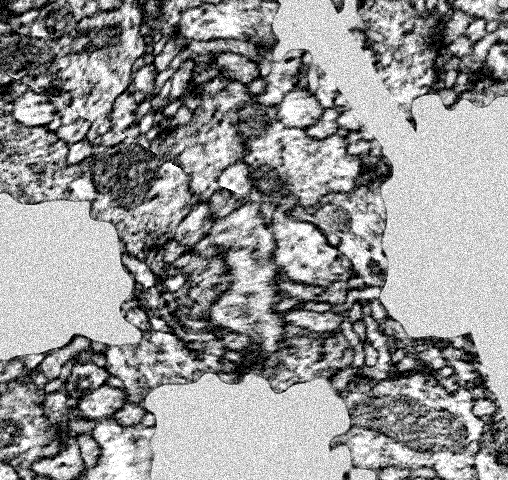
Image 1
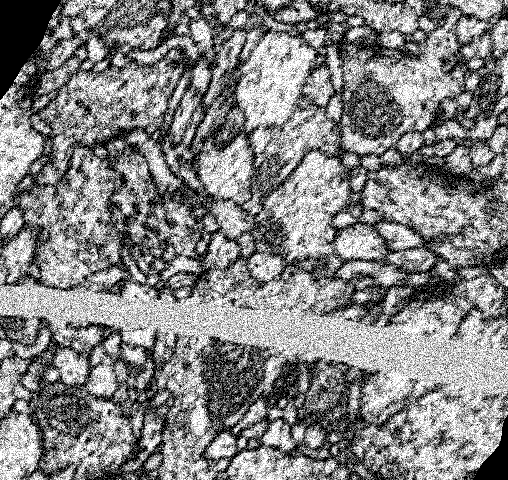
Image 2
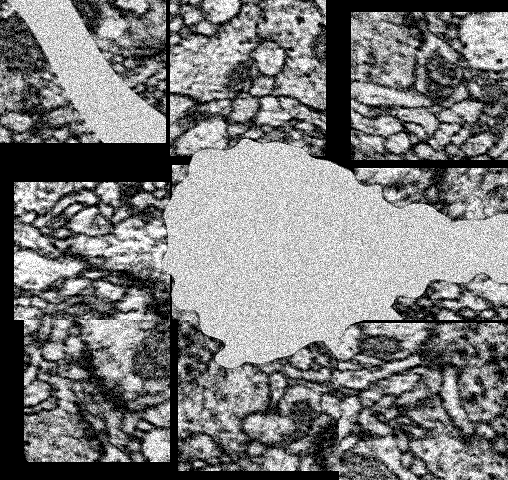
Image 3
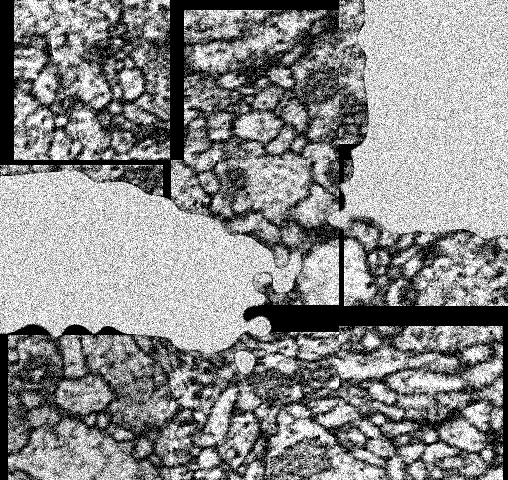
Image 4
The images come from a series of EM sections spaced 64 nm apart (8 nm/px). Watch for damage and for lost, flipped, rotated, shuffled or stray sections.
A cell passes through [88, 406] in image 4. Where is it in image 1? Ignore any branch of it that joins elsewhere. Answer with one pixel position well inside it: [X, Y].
[99, 404]

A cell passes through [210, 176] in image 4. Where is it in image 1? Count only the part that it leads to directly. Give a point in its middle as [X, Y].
[221, 205]

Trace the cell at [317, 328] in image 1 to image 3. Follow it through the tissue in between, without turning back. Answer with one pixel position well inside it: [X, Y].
[399, 383]

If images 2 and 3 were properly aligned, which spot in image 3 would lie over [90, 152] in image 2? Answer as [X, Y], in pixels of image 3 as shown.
[506, 438]

